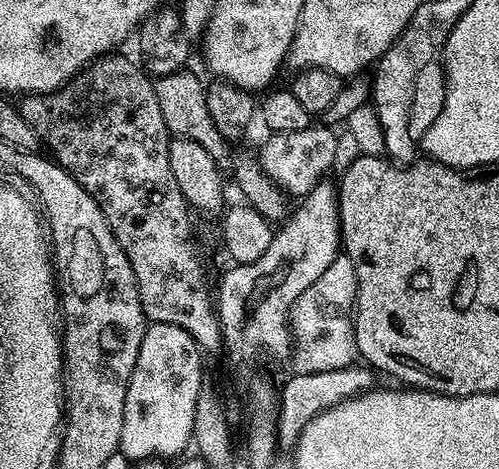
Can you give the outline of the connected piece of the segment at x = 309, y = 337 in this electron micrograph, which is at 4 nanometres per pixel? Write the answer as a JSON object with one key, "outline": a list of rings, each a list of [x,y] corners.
{"outline":[[[341,253],[321,276],[301,293],[291,310],[292,370],[298,375],[331,372],[352,366],[358,358],[354,322],[350,311],[354,308],[356,270],[352,259]]]}

